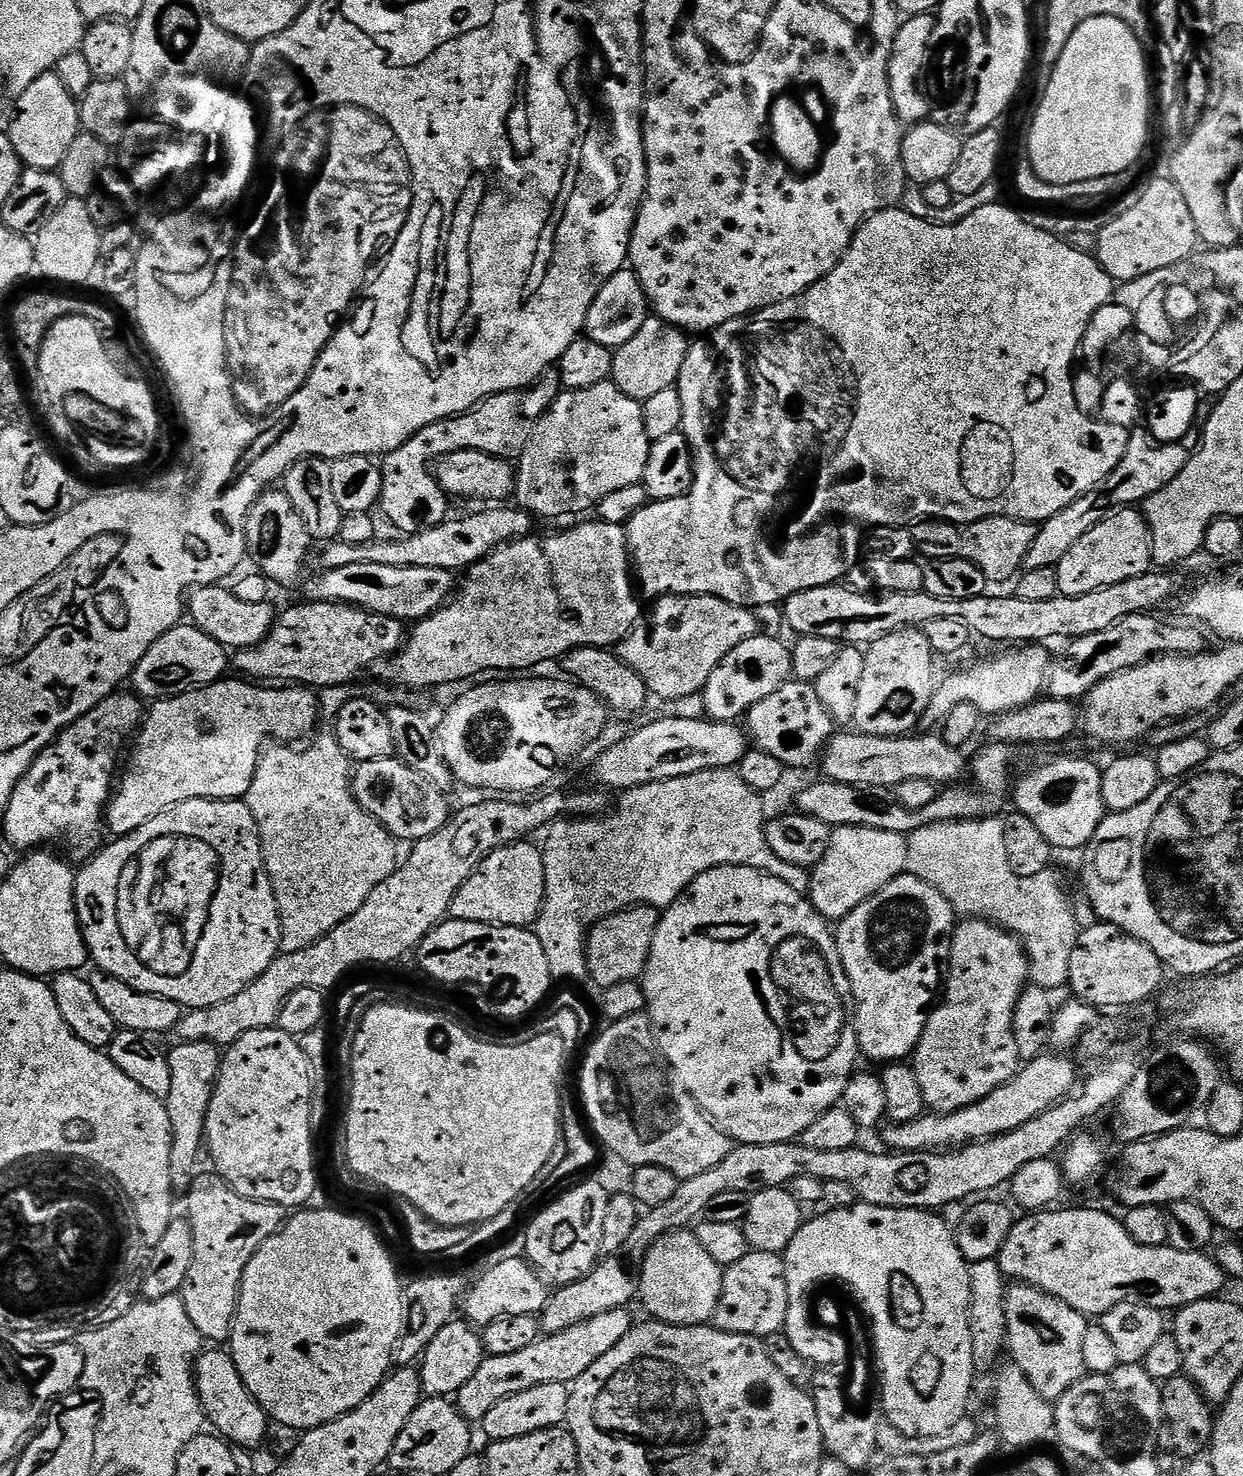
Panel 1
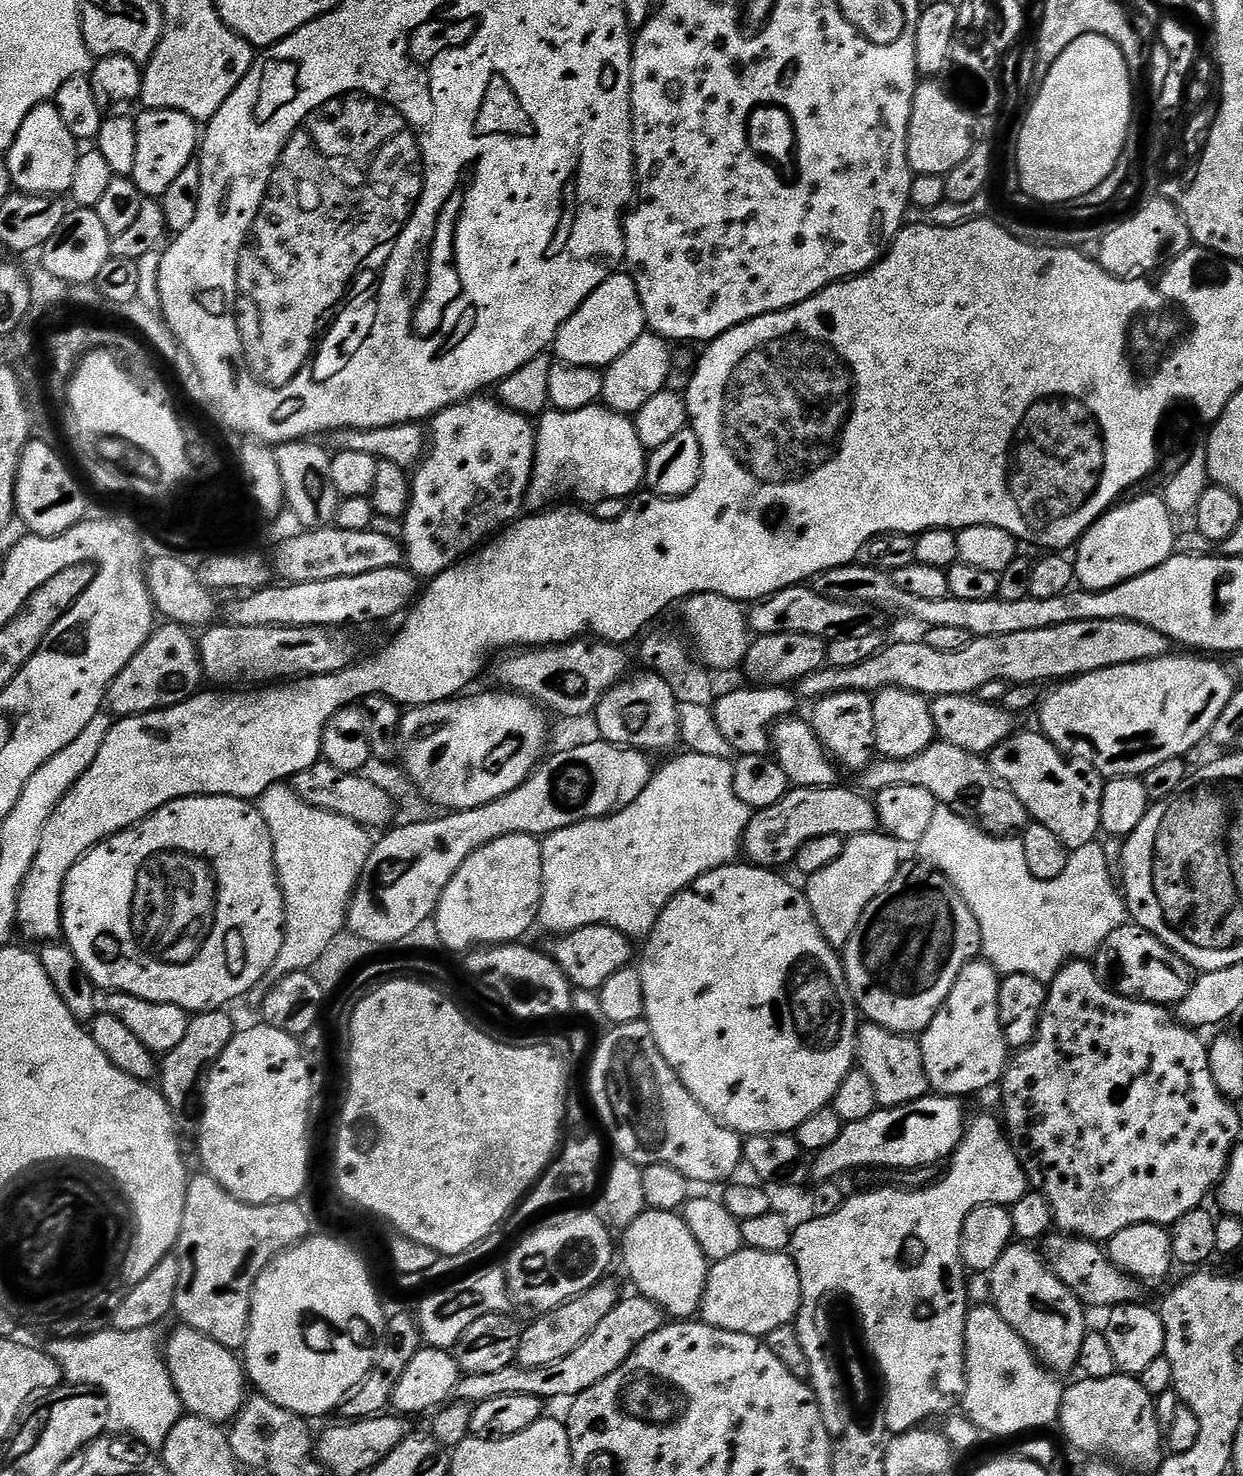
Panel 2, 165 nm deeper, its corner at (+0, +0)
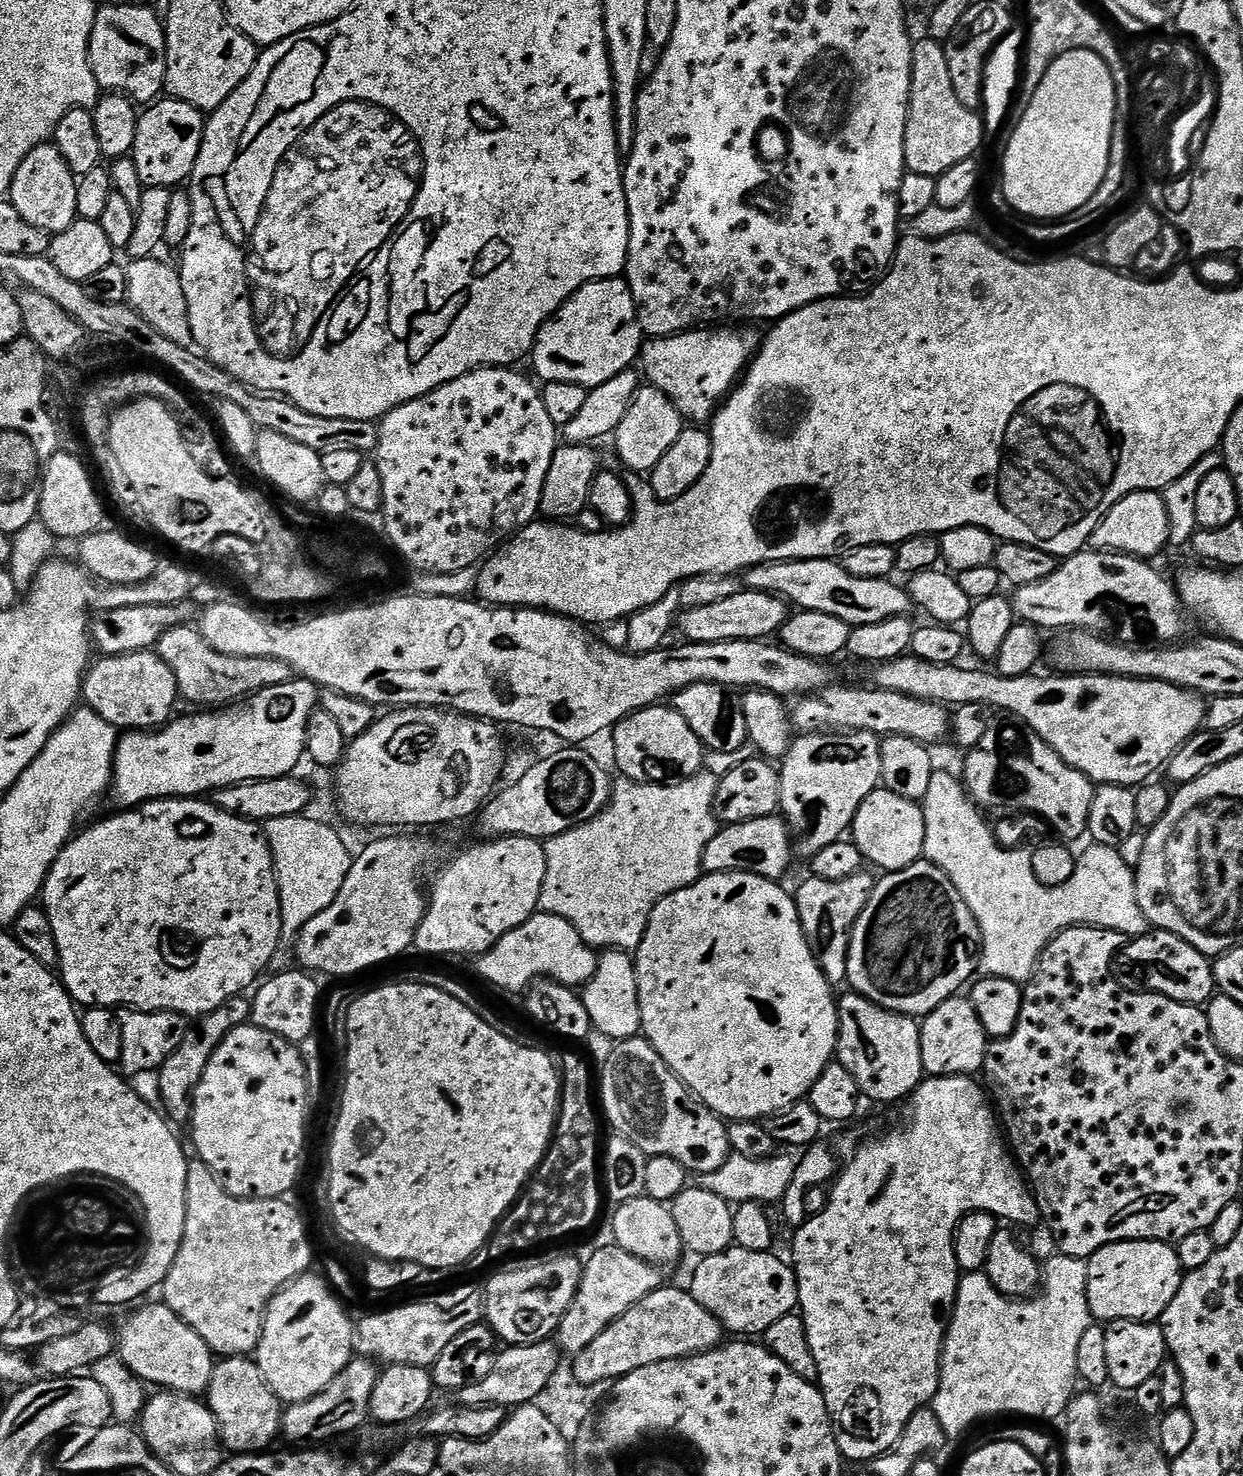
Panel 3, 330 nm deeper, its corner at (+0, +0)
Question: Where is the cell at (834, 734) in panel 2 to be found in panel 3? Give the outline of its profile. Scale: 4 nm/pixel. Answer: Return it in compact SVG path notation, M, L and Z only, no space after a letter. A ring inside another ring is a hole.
M809 732L793 739L788 752L779 765L780 773L780 807L794 845L794 852L804 862L810 862L818 850L830 846L830 842L838 842L851 829L854 818L858 814L858 806L862 806L865 798L875 788L881 787L882 758L880 757L881 737L873 732Z

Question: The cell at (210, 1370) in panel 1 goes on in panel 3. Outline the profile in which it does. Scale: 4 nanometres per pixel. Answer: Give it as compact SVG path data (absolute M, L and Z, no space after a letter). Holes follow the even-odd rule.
M147 1304L140 1306L145 1308L137 1307L137 1312L126 1317L124 1325L118 1328L119 1360L145 1385L157 1384L155 1387L160 1390L203 1397L212 1384L217 1365L210 1346L206 1346L198 1333L186 1326L186 1322L182 1322L167 1304Z

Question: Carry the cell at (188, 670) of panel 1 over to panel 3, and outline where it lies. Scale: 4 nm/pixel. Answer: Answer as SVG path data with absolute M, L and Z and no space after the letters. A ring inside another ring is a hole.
M156 650L97 659L84 675L83 703L117 730L155 730L169 723L179 696L174 674Z

